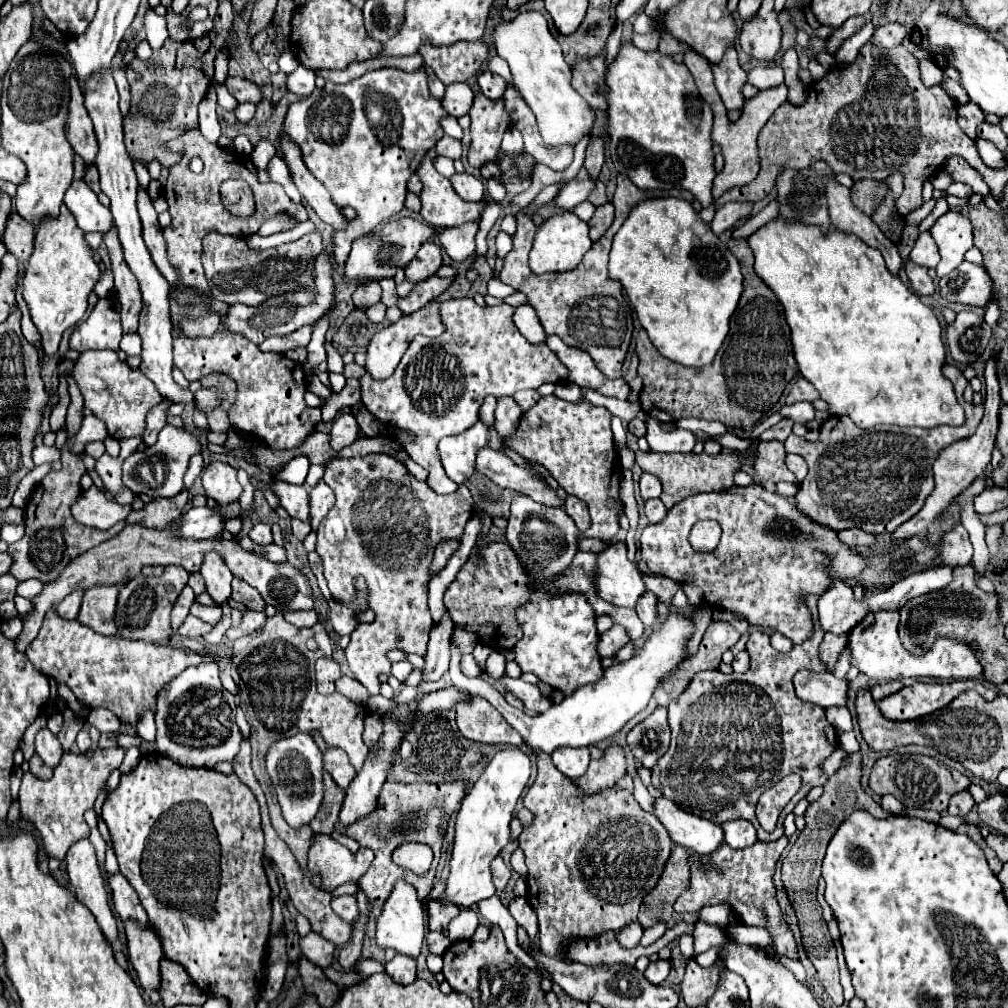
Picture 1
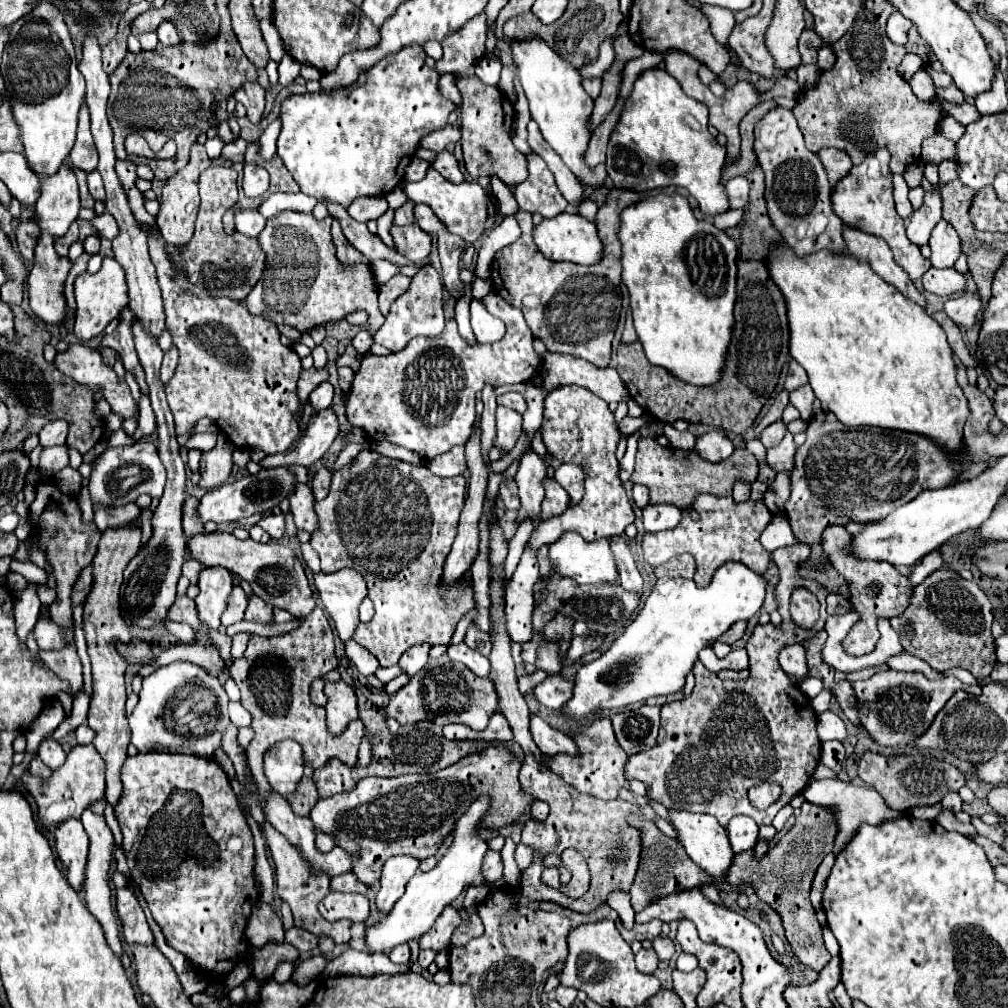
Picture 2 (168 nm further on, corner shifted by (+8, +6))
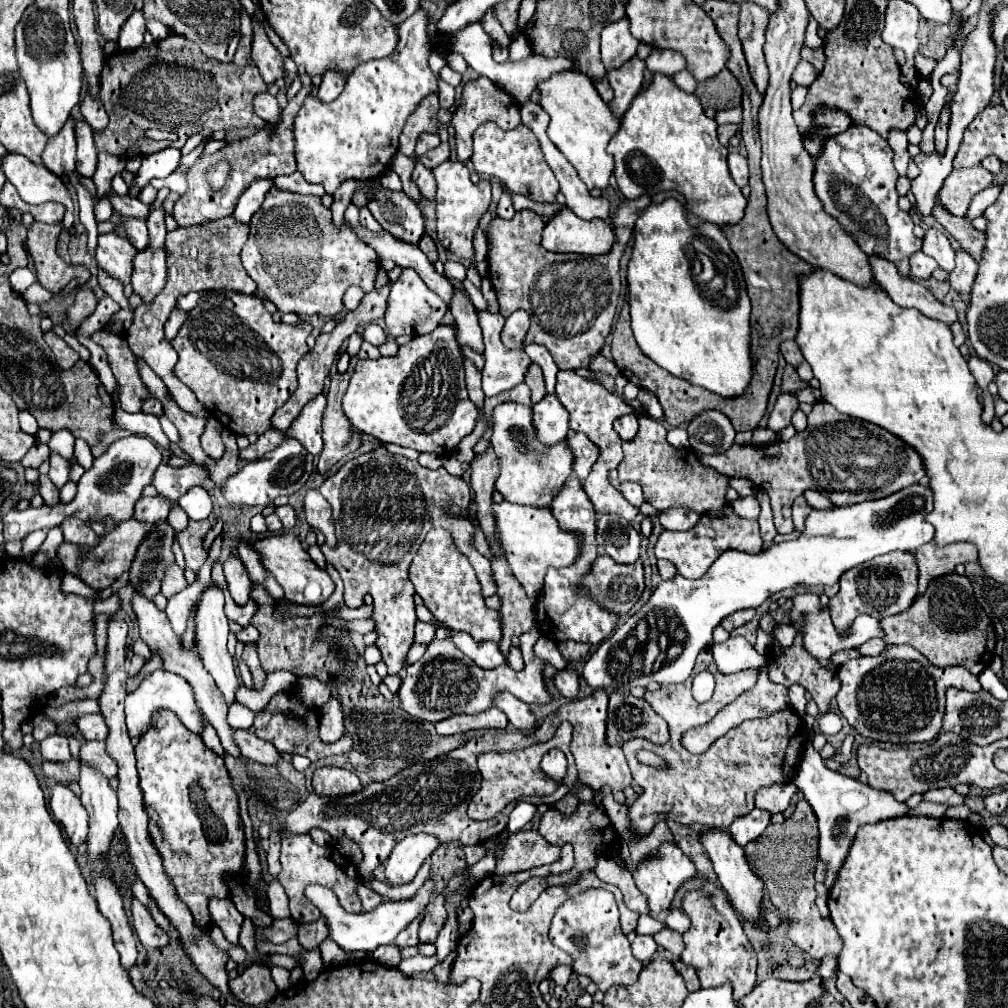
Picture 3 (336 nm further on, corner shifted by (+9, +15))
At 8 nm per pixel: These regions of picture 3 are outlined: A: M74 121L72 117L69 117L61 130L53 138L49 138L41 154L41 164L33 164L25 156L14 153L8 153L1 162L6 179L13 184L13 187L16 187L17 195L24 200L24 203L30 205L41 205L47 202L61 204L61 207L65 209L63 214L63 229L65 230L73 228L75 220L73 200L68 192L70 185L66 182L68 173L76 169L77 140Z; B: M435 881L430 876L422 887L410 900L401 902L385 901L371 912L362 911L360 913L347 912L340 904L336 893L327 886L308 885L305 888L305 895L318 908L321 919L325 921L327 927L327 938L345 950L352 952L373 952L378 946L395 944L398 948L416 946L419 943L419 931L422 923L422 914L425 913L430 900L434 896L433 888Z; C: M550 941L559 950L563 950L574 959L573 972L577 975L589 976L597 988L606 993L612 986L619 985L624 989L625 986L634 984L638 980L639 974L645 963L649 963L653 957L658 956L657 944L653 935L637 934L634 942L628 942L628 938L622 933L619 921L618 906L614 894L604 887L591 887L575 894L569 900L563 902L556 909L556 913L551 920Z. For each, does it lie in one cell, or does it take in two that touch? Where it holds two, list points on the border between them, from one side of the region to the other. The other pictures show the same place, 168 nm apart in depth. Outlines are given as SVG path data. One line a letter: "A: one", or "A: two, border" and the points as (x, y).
A: two, border (41, 164), (53, 171), (65, 180)
B: two, border (421, 915), (415, 916), (395, 936), (395, 943)
C: two, border (631, 943), (632, 954), (643, 964)

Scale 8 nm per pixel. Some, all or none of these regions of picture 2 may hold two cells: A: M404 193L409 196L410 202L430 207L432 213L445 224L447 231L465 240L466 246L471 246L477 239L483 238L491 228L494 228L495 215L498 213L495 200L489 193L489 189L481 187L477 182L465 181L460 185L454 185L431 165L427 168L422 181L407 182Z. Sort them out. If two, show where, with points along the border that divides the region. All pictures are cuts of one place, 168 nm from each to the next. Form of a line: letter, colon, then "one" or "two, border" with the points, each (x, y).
A: one

